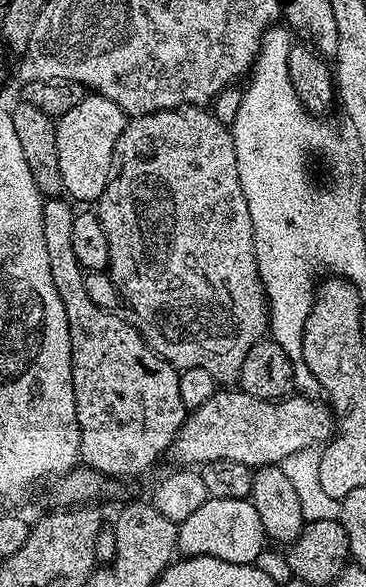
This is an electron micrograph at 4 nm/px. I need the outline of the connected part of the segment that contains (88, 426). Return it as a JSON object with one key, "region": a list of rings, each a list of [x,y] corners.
{"region":[[[64,196],[51,197],[44,202],[43,240],[47,247],[47,263],[51,263],[51,280],[55,282],[55,291],[59,291],[59,299],[63,299],[69,324],[71,375],[81,436],[80,460],[103,477],[137,477],[151,468],[160,457],[166,456],[169,444],[185,422],[187,406],[180,397],[178,370],[164,361],[124,316],[116,317],[116,312],[100,309],[91,303],[85,286],[85,273],[79,259],[75,259],[71,244],[71,227],[77,218],[72,207]]]}

